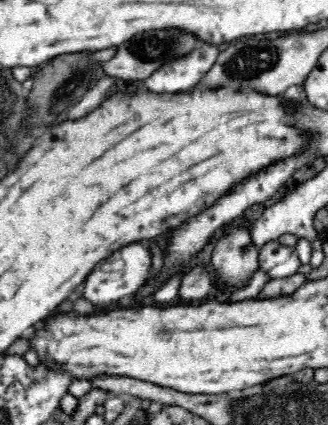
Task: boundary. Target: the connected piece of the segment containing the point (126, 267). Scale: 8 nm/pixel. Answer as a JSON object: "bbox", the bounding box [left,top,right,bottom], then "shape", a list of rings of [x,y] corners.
{"bbox":[82,241,152,308],"shape":[[[150,241],[131,243],[99,262],[93,272],[84,280],[84,293],[82,298],[96,304],[95,308],[101,308],[103,304],[122,301],[137,294],[138,290],[151,280],[152,253]]]}

